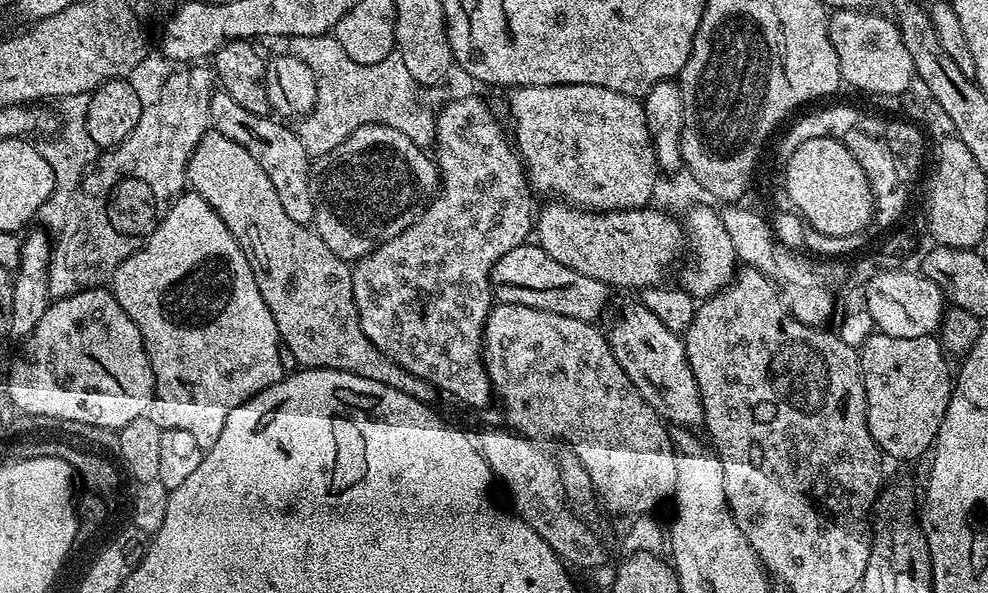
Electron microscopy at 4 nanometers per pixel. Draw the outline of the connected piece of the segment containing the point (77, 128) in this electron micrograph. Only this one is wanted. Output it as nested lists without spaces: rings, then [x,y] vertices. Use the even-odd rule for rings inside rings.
[[[82,94],[62,96],[58,101],[58,107],[60,107],[60,116],[58,112],[60,129],[57,130],[56,137],[53,140],[48,140],[45,144],[42,144],[46,162],[50,162],[50,170],[54,170],[54,190],[42,209],[42,220],[45,220],[49,224],[47,227],[52,230],[58,229],[63,223],[76,189],[85,173],[92,168],[98,159],[98,149],[94,138],[90,138],[90,130],[86,130],[88,96]]]

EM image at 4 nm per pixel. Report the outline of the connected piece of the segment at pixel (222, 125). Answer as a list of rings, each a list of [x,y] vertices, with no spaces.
[[[223,90],[213,91],[210,98],[211,127],[221,132],[230,142],[238,142],[262,166],[266,178],[270,178],[274,191],[286,209],[286,215],[294,218],[294,222],[311,225],[313,223],[314,202],[312,201],[312,164],[306,149],[302,146],[297,133],[287,128],[287,123],[273,118],[271,115],[259,116],[250,114],[243,106],[238,106],[230,94]]]

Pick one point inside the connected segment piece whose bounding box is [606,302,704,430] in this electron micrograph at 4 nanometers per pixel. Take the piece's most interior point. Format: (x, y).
(654, 358)

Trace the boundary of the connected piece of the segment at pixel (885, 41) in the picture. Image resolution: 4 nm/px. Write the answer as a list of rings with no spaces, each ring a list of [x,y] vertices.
[[[833,11],[829,17],[831,44],[838,54],[841,79],[867,95],[897,95],[911,89],[915,72],[895,21],[871,11]]]

